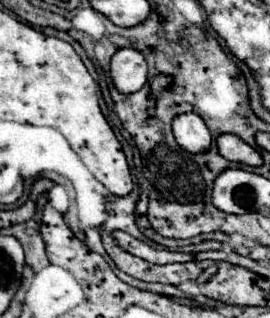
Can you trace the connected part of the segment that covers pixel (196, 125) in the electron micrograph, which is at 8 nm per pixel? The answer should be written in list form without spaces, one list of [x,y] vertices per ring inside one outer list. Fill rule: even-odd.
[[[183,113],[173,119],[173,135],[189,153],[205,153],[211,147],[211,133],[197,113]]]

